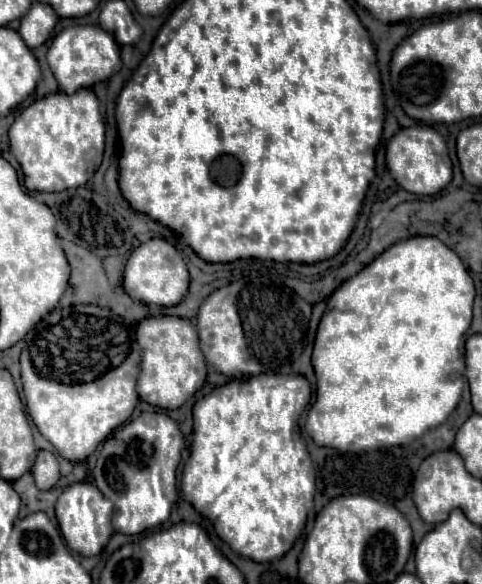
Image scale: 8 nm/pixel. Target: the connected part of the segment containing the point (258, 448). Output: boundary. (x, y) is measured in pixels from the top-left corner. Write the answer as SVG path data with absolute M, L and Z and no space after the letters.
M257 375L257 377L249 377L249 379L239 379L239 381L231 381L223 387L213 389L213 393L209 393L207 397L203 397L201 401L195 403L193 407L193 443L191 443L191 455L189 461L183 467L183 483L181 483L181 491L183 497L195 507L195 511L199 511L203 517L207 517L213 527L215 533L241 557L249 557L257 563L267 563L273 559L281 559L295 543L295 539L301 535L305 521L307 521L307 513L313 507L313 493L315 493L315 483L309 479L309 471L311 471L311 459L307 459L307 447L303 437L299 435L299 415L305 411L305 407L311 401L311 387L307 383L305 377L301 375L289 375L289 377L281 377L281 375Z

